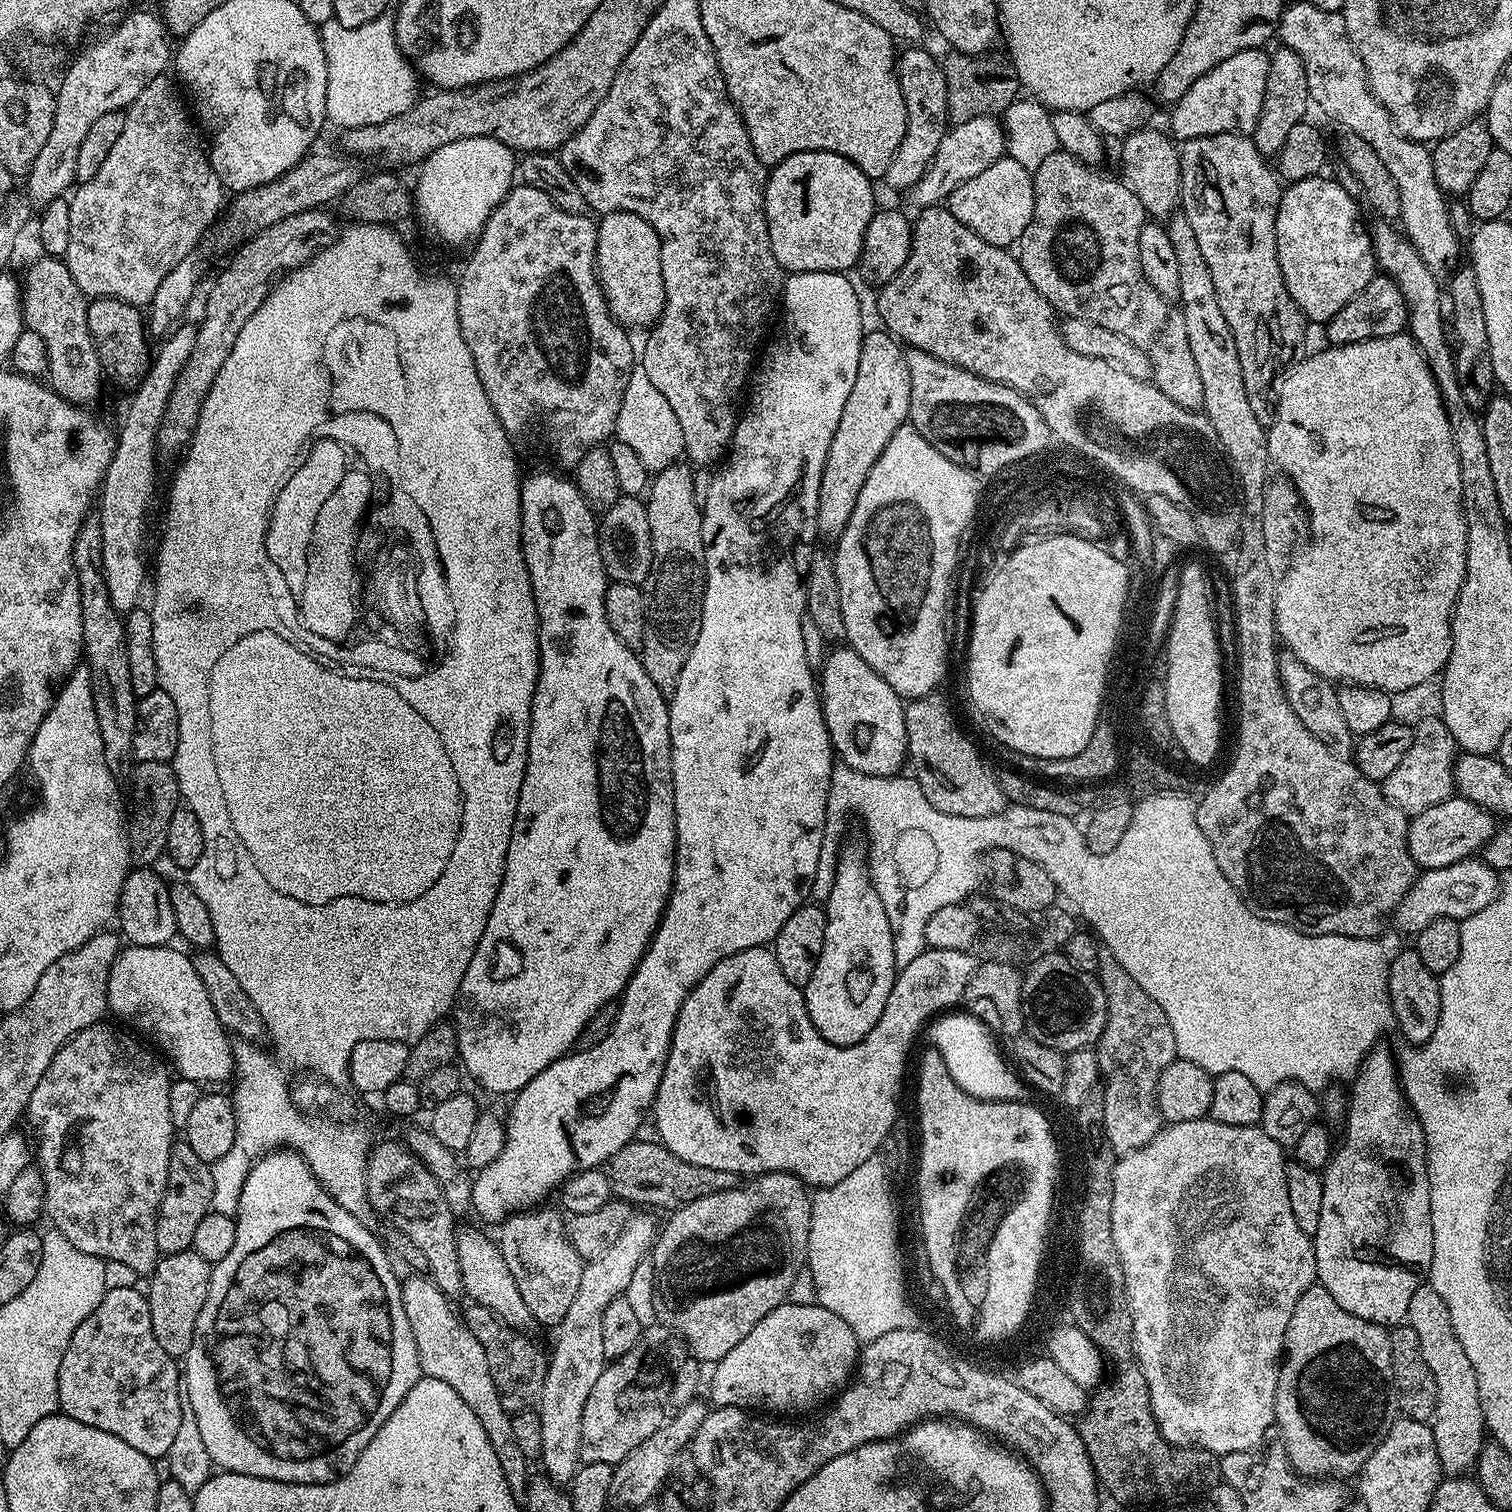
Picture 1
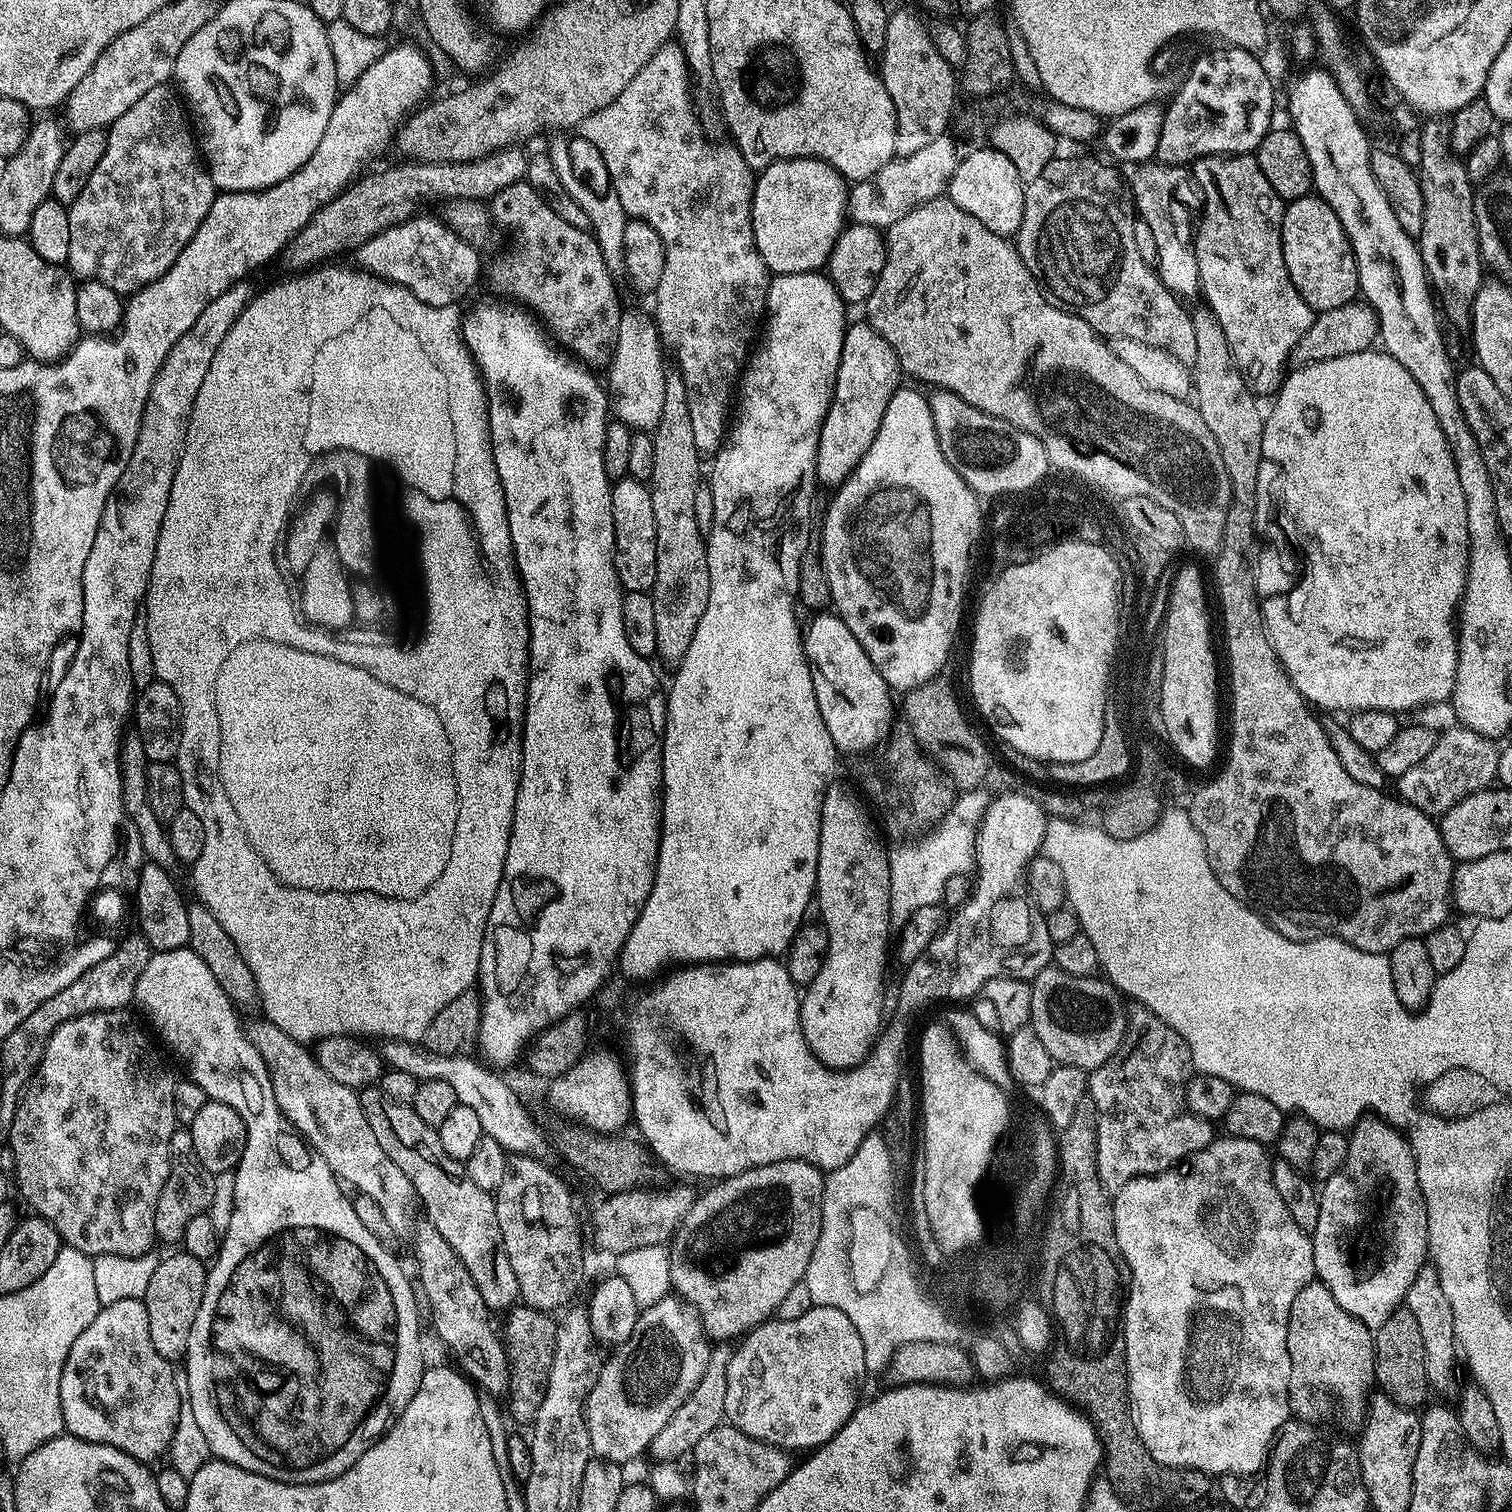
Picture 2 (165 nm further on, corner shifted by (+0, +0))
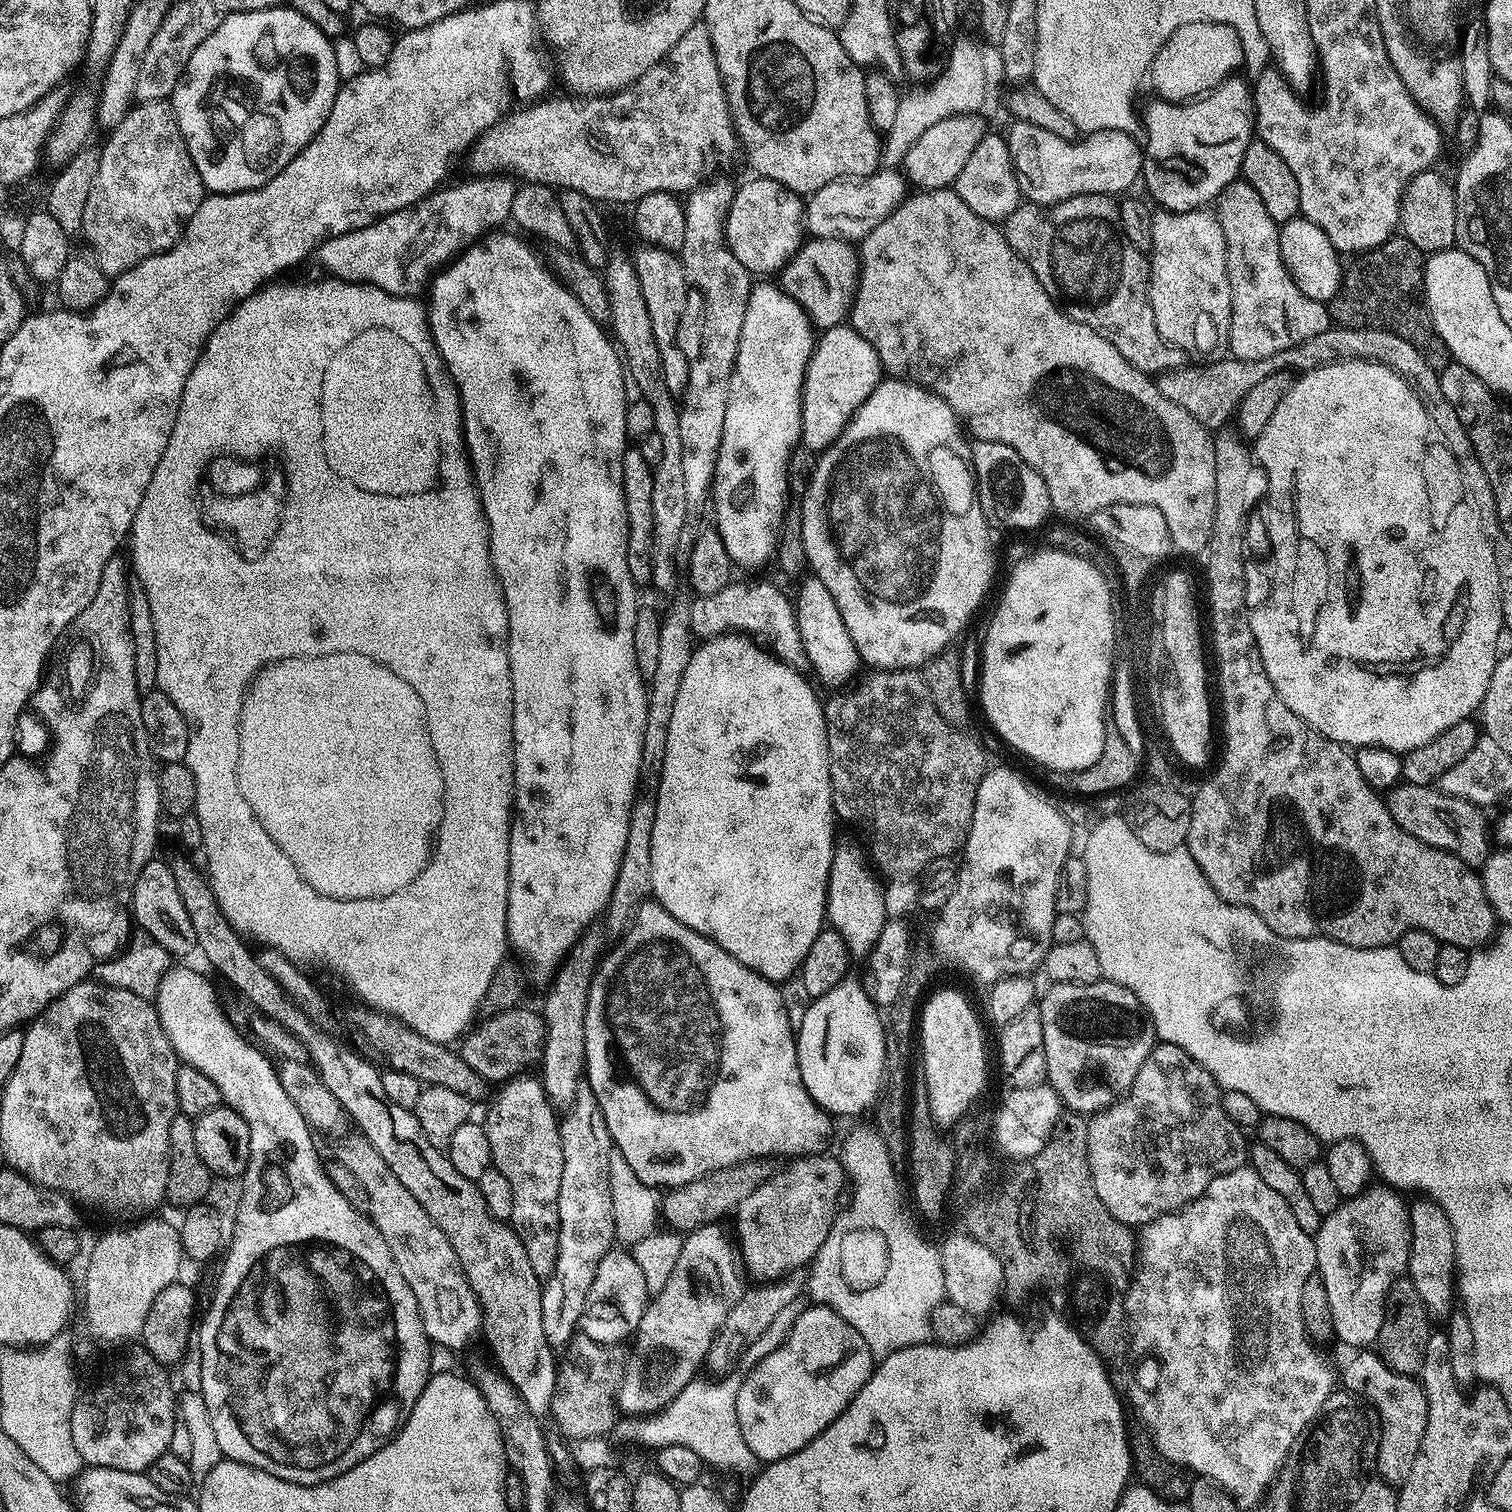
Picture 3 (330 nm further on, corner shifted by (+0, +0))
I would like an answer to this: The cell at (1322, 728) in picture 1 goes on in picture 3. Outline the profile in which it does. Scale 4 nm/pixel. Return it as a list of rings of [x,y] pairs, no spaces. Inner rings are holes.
[[[1401,782],[1388,789],[1386,803],[1394,822],[1414,834],[1426,846],[1453,852],[1462,864],[1483,865],[1490,855],[1490,820],[1483,816],[1481,805],[1471,804],[1462,798],[1454,798],[1436,786],[1418,786]]]

